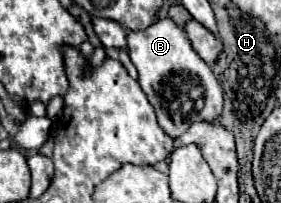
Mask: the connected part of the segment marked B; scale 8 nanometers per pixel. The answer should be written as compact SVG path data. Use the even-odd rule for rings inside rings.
M162 17L142 31L128 31L126 47L128 47L130 61L134 63L134 67L138 71L138 83L140 83L142 91L146 93L150 105L154 107L158 123L166 135L170 135L172 139L178 139L184 133L184 129L190 127L194 121L216 121L218 119L218 115L222 111L222 87L220 87L218 79L214 77L210 65L206 61L202 61L202 57L198 57L198 53L194 53L184 29L178 27L170 17ZM172 73L182 73L186 77L194 77L204 87L204 107L198 109L198 115L192 111L186 117L182 117L180 121L174 121L170 109L164 107L164 103L162 103L164 101L164 79Z

